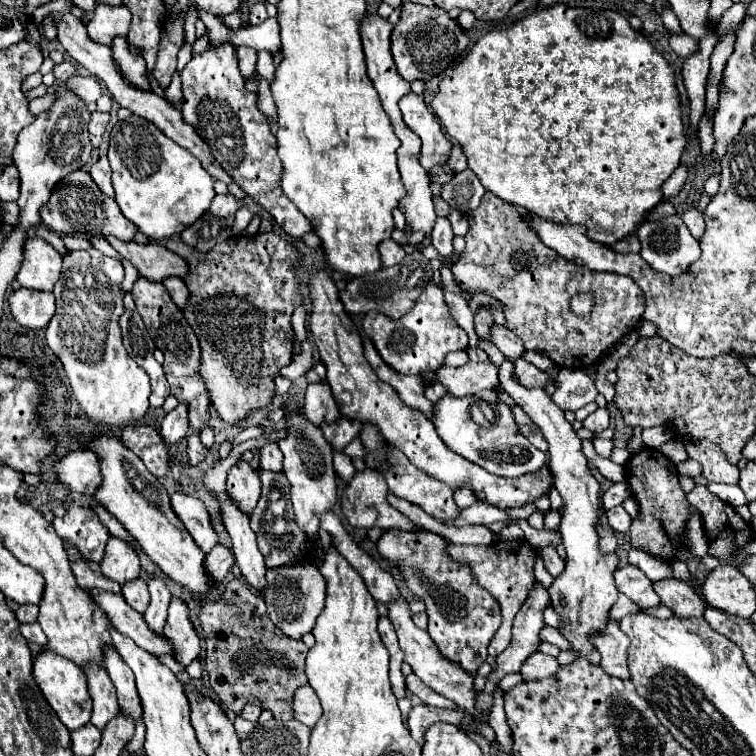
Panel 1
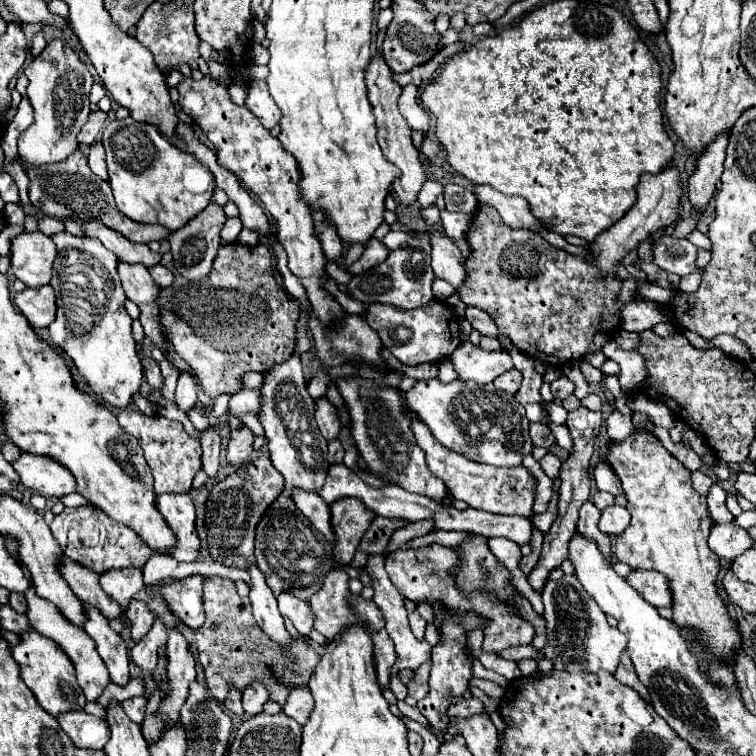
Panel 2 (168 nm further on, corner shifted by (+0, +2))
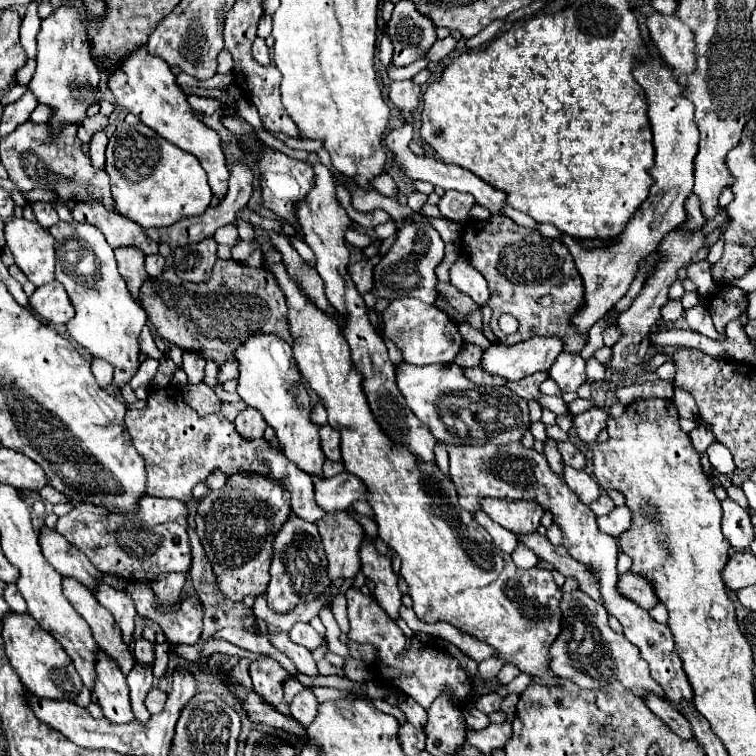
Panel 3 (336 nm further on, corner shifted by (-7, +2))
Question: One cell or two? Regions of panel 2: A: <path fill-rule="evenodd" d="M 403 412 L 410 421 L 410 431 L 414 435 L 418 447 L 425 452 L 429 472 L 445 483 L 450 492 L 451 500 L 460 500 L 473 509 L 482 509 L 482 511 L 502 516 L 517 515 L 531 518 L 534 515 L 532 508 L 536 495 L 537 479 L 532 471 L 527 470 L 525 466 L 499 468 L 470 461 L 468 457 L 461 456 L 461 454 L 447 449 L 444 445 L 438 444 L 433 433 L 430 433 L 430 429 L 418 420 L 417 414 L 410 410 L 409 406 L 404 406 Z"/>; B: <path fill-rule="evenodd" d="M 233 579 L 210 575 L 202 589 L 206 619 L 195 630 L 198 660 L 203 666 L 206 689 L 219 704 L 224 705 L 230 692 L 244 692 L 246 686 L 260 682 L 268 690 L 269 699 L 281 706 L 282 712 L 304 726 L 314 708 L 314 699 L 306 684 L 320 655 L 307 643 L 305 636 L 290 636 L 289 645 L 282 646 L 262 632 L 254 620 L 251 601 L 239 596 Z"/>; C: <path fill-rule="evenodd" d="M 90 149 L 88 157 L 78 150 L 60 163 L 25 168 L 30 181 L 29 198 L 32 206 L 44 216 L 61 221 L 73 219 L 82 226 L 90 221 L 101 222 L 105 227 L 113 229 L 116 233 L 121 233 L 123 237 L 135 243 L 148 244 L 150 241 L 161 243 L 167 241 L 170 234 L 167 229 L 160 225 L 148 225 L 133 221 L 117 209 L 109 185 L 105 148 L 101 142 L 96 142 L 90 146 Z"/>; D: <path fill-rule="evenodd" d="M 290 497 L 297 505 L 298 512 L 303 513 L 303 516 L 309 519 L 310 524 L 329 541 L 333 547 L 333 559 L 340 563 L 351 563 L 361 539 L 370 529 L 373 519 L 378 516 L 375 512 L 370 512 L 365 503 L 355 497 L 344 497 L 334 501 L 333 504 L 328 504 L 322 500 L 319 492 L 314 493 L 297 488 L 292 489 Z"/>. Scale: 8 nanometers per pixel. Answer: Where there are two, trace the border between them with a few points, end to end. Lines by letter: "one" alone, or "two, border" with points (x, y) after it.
A: one
B: two, border (305, 686), (296, 686), (286, 696), (282, 707)
C: two, border (88, 157), (88, 166), (98, 176), (108, 182)
D: two, border (330, 504), (329, 523), (333, 530), (333, 546)

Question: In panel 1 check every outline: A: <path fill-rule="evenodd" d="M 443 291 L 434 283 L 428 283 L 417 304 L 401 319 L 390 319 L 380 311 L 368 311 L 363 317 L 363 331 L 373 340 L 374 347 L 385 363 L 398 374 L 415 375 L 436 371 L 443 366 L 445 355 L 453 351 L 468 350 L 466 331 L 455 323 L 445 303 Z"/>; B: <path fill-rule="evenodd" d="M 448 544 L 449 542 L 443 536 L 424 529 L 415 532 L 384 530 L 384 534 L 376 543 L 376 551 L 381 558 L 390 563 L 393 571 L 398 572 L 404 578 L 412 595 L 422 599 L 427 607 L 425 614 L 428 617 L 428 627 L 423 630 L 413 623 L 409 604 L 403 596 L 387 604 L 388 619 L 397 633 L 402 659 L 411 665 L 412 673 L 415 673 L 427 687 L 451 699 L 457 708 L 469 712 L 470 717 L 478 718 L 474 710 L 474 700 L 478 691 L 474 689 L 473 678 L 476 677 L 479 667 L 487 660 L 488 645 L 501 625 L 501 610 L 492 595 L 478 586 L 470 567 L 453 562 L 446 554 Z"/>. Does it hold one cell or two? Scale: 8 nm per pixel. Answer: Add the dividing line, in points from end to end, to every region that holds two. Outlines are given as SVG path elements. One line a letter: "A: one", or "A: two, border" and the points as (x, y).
A: one
B: two, border (426, 629), (439, 654), (472, 678)

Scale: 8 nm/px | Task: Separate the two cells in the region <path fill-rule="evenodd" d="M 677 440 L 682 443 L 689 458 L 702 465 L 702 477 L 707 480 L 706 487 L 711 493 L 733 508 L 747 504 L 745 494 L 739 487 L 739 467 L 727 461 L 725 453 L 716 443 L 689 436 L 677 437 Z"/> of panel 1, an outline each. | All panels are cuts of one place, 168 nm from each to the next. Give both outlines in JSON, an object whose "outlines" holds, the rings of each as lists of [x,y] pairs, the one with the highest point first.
{"outlines":[[[[677,437],[690,459],[702,465],[703,476],[707,482],[719,484],[739,484],[740,470],[737,465],[727,461],[723,450],[707,439]]],[[[707,482],[707,489],[717,495],[721,501],[729,503],[733,508],[741,507],[747,504],[745,494],[739,484],[719,484],[715,482]]]]}

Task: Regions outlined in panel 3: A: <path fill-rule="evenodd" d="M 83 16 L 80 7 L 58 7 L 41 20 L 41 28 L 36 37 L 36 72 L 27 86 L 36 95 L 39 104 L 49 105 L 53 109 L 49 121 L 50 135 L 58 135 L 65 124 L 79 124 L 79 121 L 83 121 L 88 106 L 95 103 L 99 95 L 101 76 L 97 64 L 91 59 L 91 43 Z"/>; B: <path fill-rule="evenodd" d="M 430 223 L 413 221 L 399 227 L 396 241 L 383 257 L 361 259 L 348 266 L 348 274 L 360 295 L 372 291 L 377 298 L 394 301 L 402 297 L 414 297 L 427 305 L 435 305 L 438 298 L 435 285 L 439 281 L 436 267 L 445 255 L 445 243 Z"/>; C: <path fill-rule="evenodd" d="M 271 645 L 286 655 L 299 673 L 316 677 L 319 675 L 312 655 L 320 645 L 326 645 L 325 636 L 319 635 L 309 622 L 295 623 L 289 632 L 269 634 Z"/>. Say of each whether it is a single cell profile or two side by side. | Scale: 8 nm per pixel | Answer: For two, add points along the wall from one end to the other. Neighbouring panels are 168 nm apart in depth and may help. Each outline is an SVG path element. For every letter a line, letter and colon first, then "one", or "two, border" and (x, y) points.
A: one
B: two, border (381, 257), (371, 272), (372, 290)
C: two, border (288, 632), (288, 637), (291, 640), (301, 644), (311, 652)

